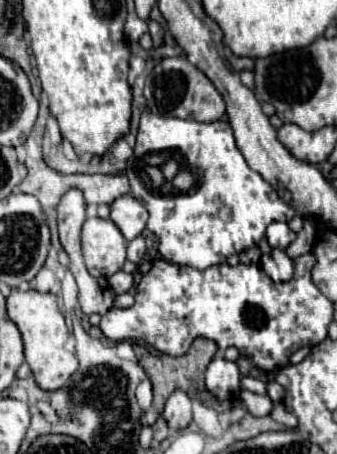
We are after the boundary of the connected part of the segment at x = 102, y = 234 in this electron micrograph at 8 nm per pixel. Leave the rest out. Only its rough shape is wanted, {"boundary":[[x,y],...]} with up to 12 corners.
{"boundary":[[86,219],[82,253],[90,275],[112,277],[126,239],[110,219]]}

